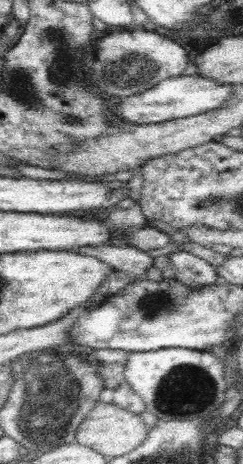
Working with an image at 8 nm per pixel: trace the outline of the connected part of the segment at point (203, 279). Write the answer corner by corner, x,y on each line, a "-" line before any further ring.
177,251
168,254
172,266
176,268
176,278
189,287
205,287
225,283
218,277
214,265
207,260
197,257
186,251

